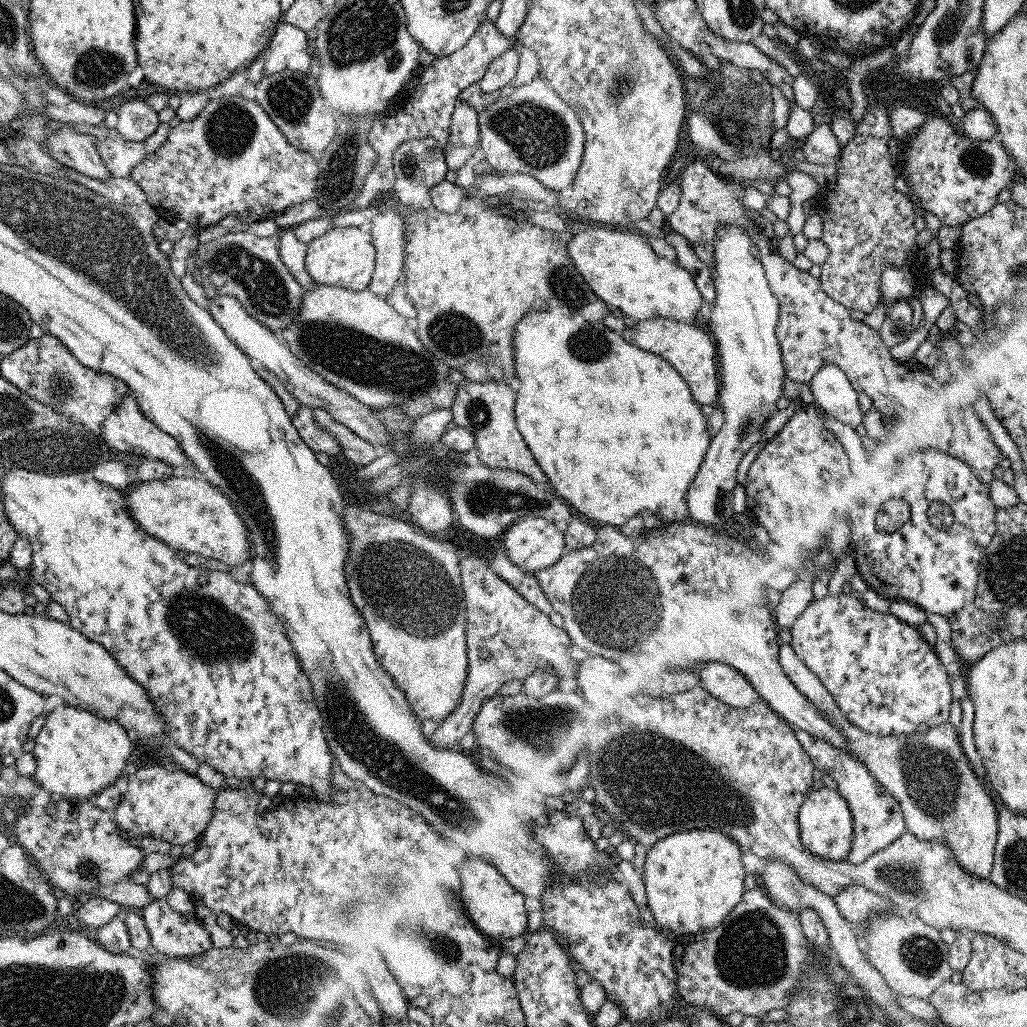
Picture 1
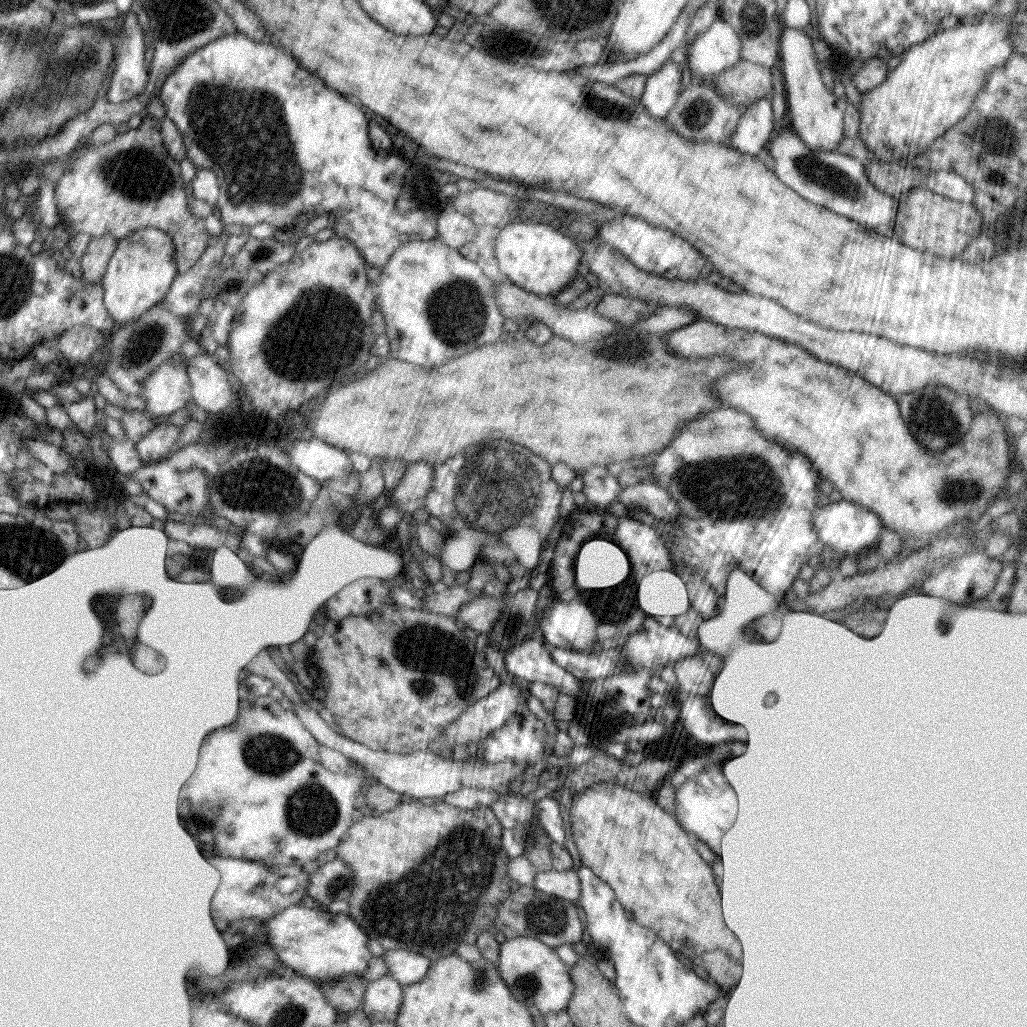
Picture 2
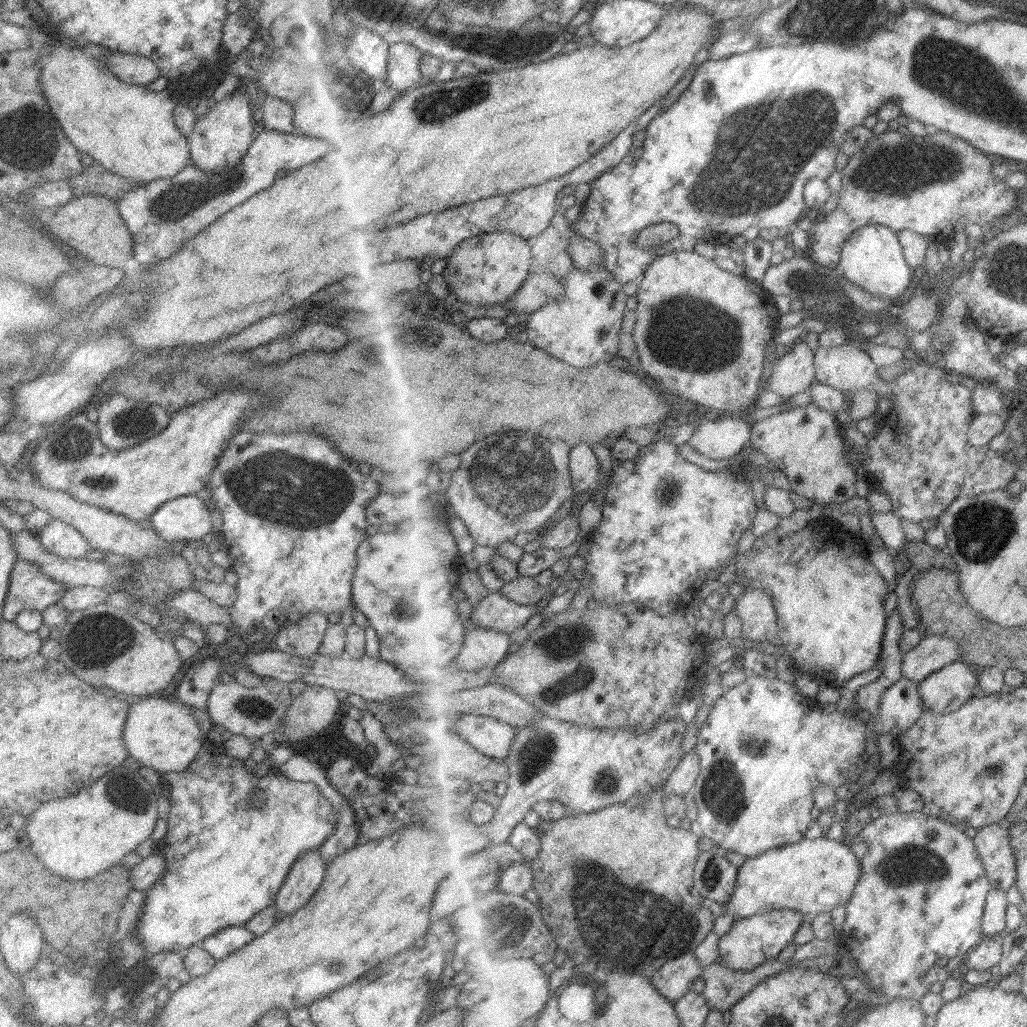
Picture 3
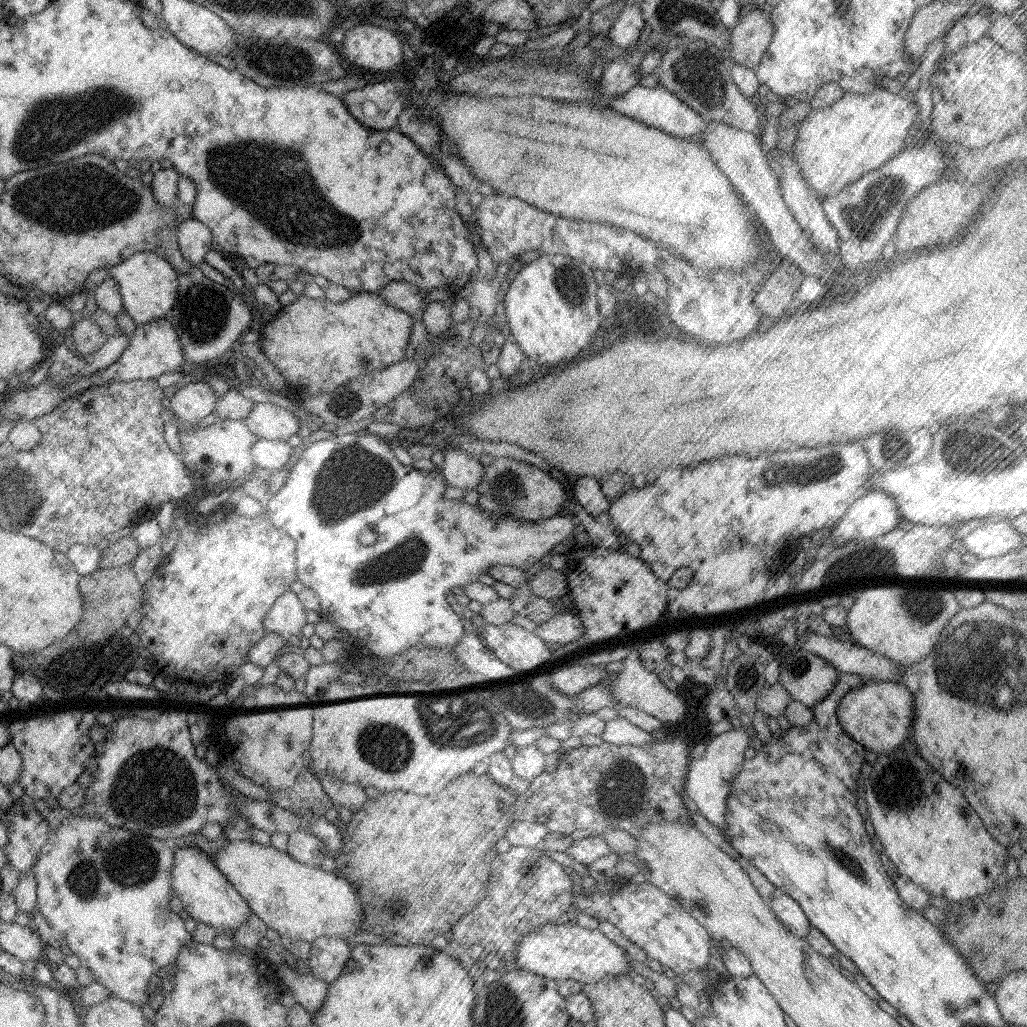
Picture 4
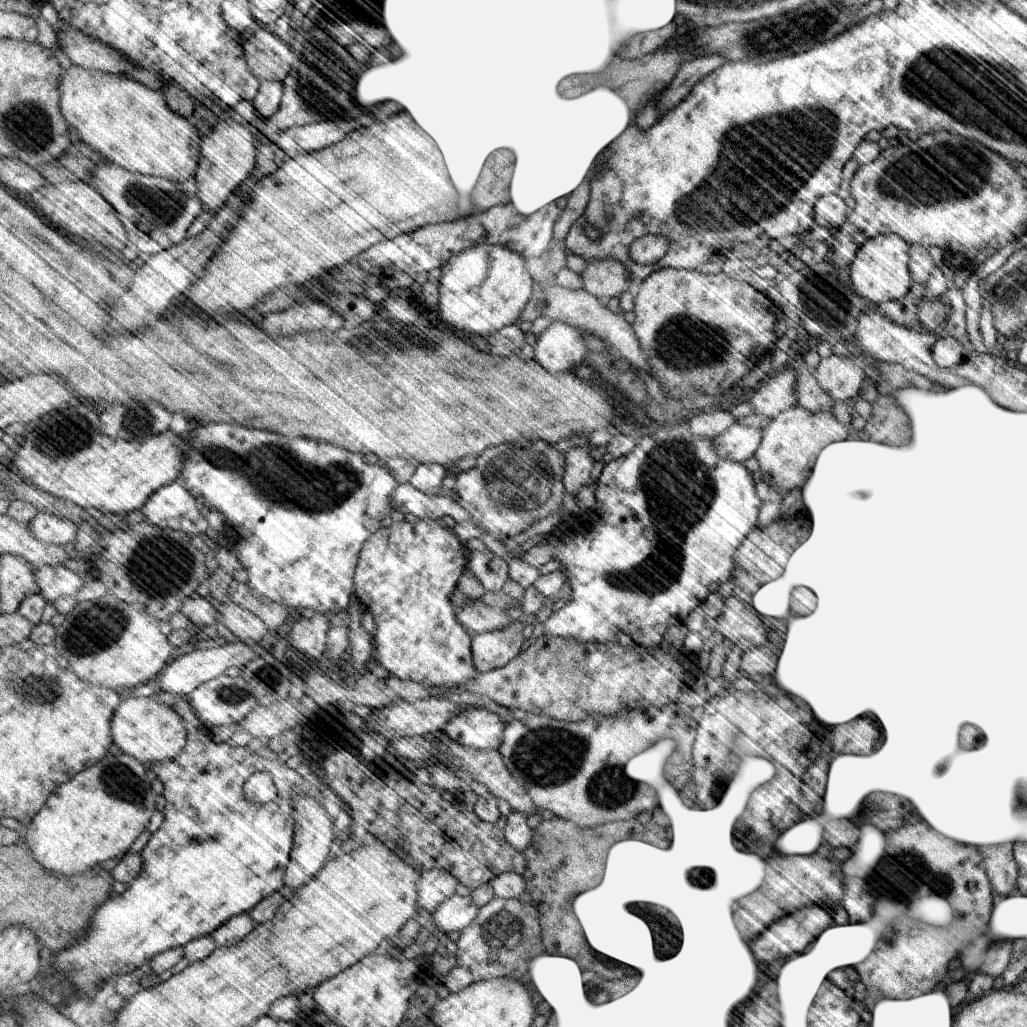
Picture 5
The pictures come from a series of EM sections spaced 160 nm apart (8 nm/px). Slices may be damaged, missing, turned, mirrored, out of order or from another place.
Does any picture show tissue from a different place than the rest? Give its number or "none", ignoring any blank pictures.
1

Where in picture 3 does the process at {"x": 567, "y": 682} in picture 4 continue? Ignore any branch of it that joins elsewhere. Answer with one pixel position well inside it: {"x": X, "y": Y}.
{"x": 491, "y": 737}

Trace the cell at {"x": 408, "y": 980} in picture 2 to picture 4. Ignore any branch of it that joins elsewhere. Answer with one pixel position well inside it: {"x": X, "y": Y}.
{"x": 328, "y": 957}

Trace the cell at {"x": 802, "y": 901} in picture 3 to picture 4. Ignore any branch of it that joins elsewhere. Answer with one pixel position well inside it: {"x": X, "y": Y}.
{"x": 300, "y": 902}

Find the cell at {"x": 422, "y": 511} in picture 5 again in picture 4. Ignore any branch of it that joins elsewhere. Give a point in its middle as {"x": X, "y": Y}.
{"x": 384, "y": 550}

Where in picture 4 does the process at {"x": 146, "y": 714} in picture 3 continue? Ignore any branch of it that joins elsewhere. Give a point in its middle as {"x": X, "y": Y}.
{"x": 875, "y": 717}

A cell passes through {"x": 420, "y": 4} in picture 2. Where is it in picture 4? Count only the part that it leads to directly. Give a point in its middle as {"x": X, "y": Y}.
{"x": 367, "y": 45}

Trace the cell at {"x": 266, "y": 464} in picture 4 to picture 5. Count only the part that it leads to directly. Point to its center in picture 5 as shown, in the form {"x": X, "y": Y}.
{"x": 738, "y": 442}

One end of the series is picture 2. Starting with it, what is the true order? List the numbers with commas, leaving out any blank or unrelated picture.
2, 3, 5, 4

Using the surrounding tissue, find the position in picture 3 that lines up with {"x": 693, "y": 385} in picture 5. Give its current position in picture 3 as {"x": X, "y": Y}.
{"x": 691, "y": 375}

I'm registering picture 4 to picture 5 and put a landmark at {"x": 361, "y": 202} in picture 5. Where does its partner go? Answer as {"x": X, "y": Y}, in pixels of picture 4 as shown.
{"x": 661, "y": 201}

